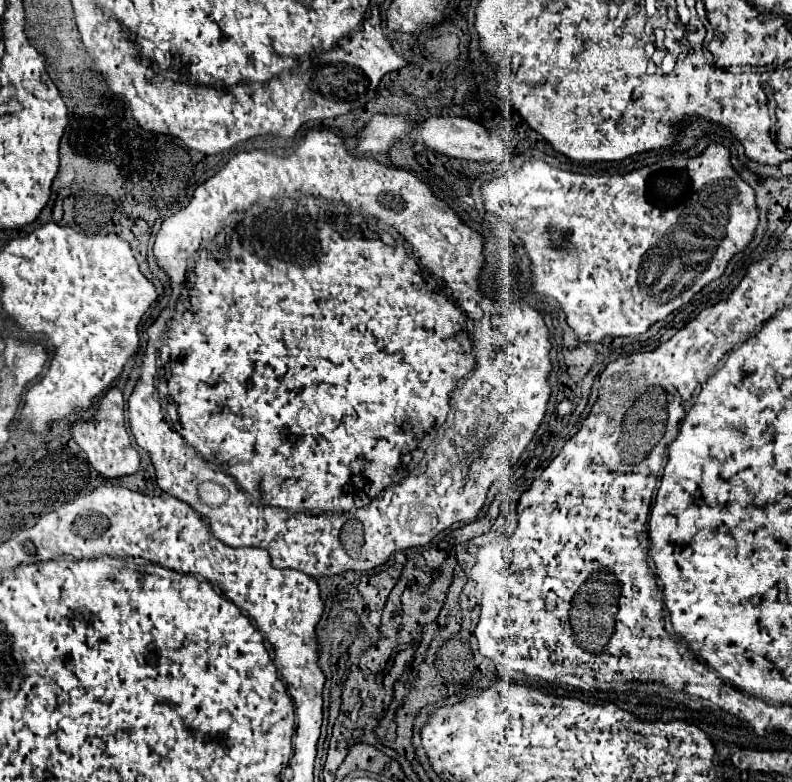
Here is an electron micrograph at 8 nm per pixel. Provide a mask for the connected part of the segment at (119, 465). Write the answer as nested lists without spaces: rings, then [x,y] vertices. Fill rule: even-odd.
[[[111,387],[105,397],[99,401],[97,413],[89,419],[79,419],[69,423],[69,431],[73,435],[73,441],[87,453],[89,463],[105,477],[123,477],[131,475],[139,469],[139,455],[137,449],[131,445],[129,433],[125,429],[125,417],[123,417],[123,391],[119,387]]]

